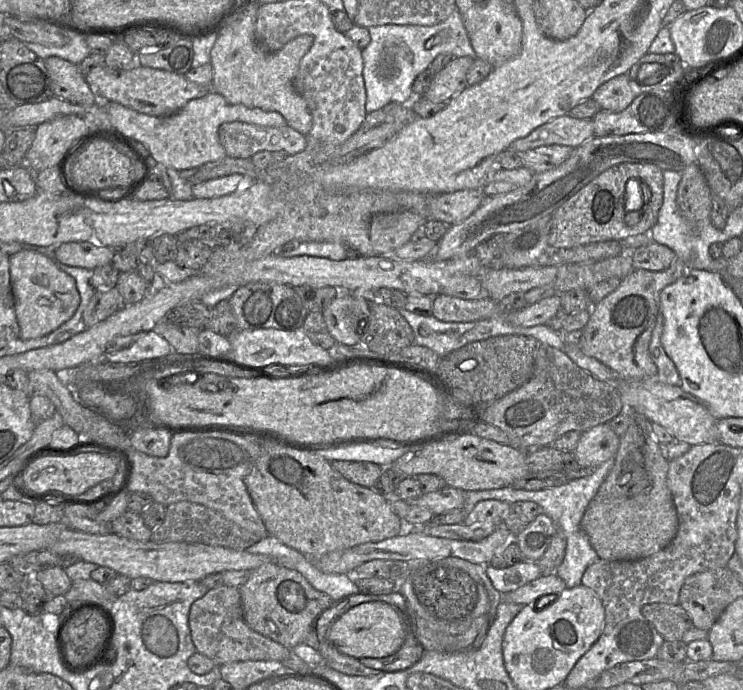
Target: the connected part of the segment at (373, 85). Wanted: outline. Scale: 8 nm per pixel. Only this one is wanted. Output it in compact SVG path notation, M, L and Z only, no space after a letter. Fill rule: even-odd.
M458 10L444 21L431 26L381 25L367 28L370 43L361 50L363 58L363 79L366 89L366 113L381 109L390 102L410 104L413 100L412 84L416 77L427 70L440 54L453 58L470 57L476 54L471 45L462 17ZM449 30L451 36L442 40L439 33Z

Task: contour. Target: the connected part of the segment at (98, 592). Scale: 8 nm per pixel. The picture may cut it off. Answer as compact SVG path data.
M76 580L72 581L69 591L64 595L69 605L77 606L98 606L110 608L114 599L105 589L105 586L94 581Z

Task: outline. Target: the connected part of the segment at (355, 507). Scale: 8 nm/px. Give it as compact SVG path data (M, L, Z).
M261 441L261 452L244 478L270 535L307 559L400 535L402 519L376 488L346 479L318 453Z

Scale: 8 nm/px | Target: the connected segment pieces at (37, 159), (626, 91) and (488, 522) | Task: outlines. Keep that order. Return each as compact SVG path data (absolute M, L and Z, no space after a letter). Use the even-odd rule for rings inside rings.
M63 116L53 119L51 121L41 123L35 128L35 137L26 154L24 165L26 165L34 174L36 181L36 173L39 173L45 169L52 167L56 167L56 169L58 168L67 151L70 150L73 146L75 146L84 137L84 134L87 133L87 126L84 120L79 117Z
M627 74L620 75L605 82L594 92L591 99L596 101L601 110L621 112L635 99L636 94Z
M488 499L479 501L464 520L464 524L472 530L482 529L486 536L492 533L506 520L510 504Z

